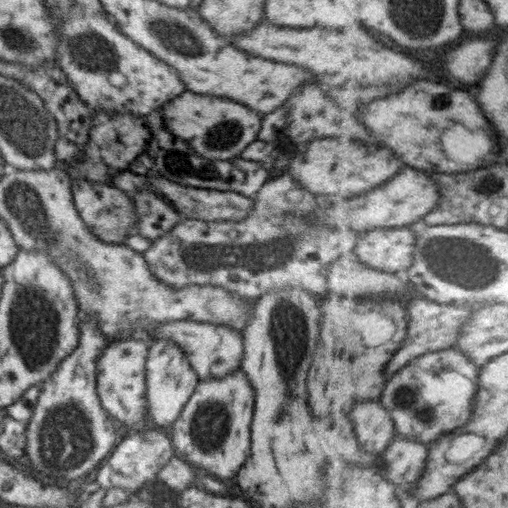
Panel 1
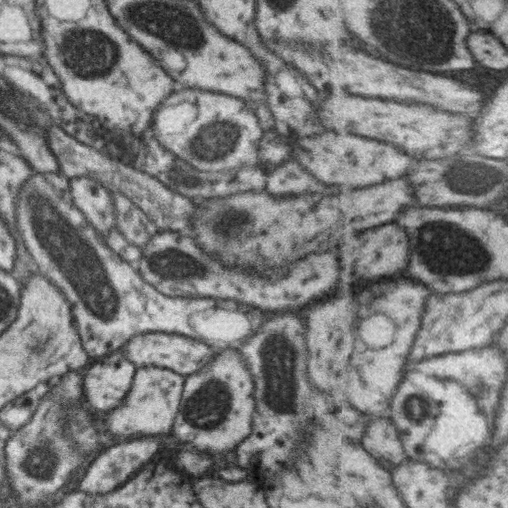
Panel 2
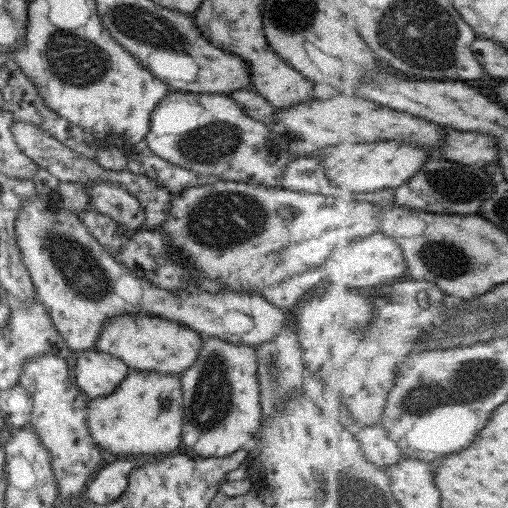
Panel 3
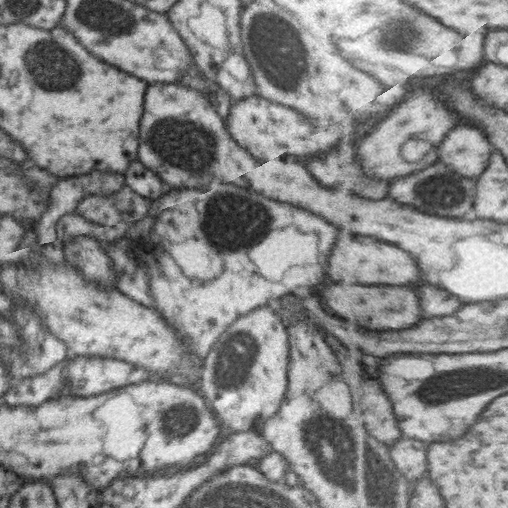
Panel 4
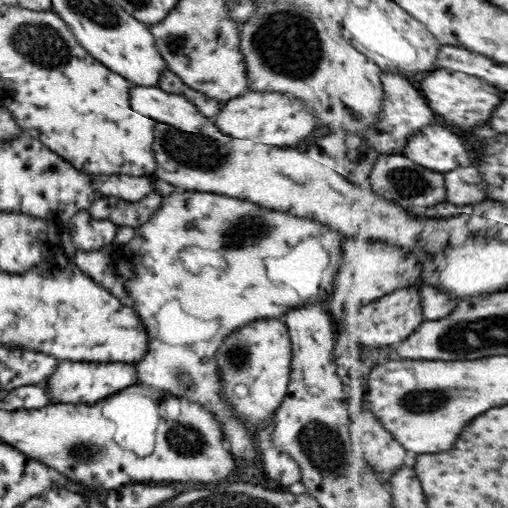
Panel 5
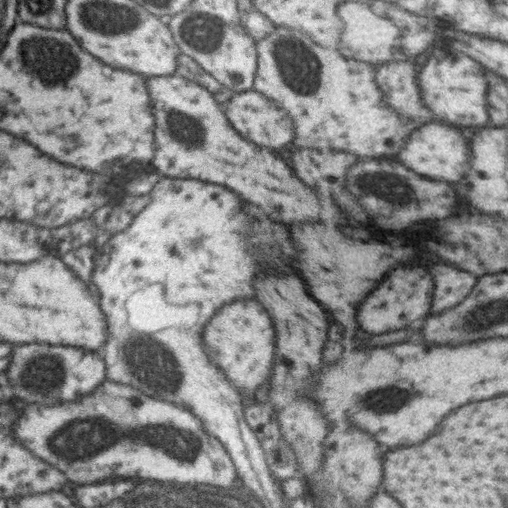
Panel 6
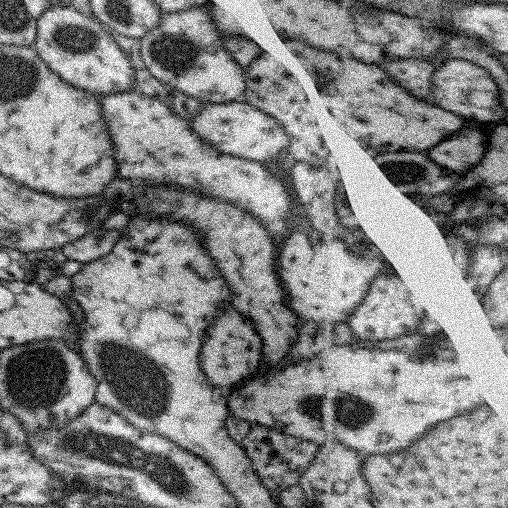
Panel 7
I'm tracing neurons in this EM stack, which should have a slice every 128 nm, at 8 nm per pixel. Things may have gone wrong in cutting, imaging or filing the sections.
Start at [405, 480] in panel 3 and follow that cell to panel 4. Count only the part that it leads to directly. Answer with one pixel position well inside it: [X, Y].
[427, 505]

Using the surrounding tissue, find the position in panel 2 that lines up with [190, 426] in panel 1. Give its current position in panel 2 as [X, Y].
[181, 421]

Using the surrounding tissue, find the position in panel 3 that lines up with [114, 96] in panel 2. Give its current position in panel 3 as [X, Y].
[111, 100]

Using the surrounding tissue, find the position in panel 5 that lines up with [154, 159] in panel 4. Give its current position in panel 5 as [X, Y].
[173, 164]

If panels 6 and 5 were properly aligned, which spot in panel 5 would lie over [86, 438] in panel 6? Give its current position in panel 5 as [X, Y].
[104, 445]

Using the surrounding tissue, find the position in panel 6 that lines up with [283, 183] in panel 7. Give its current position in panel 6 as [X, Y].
[278, 169]

